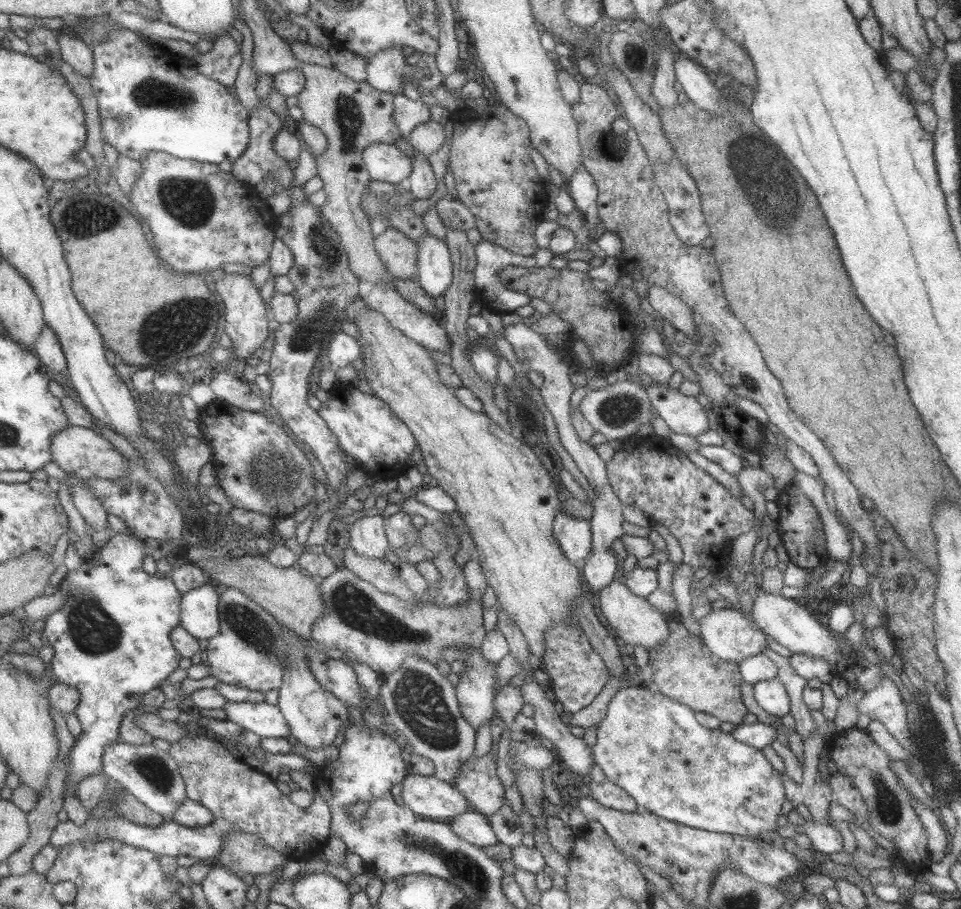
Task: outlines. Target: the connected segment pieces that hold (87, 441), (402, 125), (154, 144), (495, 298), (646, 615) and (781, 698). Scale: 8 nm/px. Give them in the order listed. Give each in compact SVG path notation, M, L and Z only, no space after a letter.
M71 425L52 438L53 462L69 476L79 479L111 479L121 481L128 478L128 462L119 450L103 438L95 429Z
M395 93L392 104L395 124L402 132L402 138L408 142L409 131L415 126L415 123L419 124L431 117L428 110L429 106L419 102L419 100L411 100L403 93Z
M127 28L111 33L105 43L92 49L95 73L89 81L98 100L101 136L119 153L138 162L148 152L161 151L197 162L221 164L228 160L233 164L248 150L250 111L225 84L201 73L195 61L186 60L166 45Z
M480 240L479 244L475 244L474 253L476 254L476 265L473 269L473 286L475 302L477 302L477 304L491 312L498 314L505 314L509 311L513 312L516 308L529 304L530 296L522 292L508 289L500 281L498 272L500 272L500 268L505 268L506 266L535 266L535 257L533 255L519 256L518 254L501 248L499 245L490 243L488 240Z
M619 578L611 581L607 587L599 592L599 606L602 615L611 625L612 632L619 638L620 644L630 644L641 647L648 652L657 645L663 645L671 634L665 614L658 612L645 598L635 596L620 582Z
M763 680L752 684L757 704L771 716L788 720L789 700L784 686L777 680Z

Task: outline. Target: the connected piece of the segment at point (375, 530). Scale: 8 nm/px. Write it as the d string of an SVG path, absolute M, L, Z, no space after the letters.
M363 516L349 525L348 546L357 556L367 559L384 559L390 547L384 534L383 517Z

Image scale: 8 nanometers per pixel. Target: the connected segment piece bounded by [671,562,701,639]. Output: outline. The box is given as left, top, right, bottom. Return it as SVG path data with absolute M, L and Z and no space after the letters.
M684 562L672 574L672 595L676 600L678 620L691 636L700 639L700 626L697 620L691 616L692 596L689 585L693 580L693 569Z

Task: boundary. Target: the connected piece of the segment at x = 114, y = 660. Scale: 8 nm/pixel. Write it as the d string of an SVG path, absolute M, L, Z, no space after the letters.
M129 526L128 529L128 532L125 532L125 534L111 535L110 541L99 550L100 564L97 567L93 566L93 564L89 564L89 562L82 561L77 570L68 572L67 576L65 576L65 581L63 581L60 588L67 590L70 594L70 598L66 600L64 606L46 618L45 626L41 629L42 636L49 641L49 645L54 649L54 657L50 664L50 675L55 678L55 682L77 687L77 690L81 693L81 702L76 715L82 722L83 732L79 737L77 737L77 741L71 752L72 757L70 767L70 778L72 779L72 782L75 782L75 793L78 792L79 783L81 783L84 778L103 770L105 747L107 747L108 744L113 744L121 740L121 721L127 712L141 708L143 704L139 705L139 701L137 700L142 696L145 696L147 692L159 688L159 685L157 684L161 684L163 680L168 679L169 674L177 670L181 658L184 658L179 653L176 646L173 645L171 635L175 632L176 628L181 625L181 603L184 595L181 594L179 589L177 589L172 578L157 578L157 576L149 576L149 574L143 570L143 560L145 560L145 556L147 555L147 546L145 546L145 542L143 542L140 537L135 536L135 532L133 532Z

